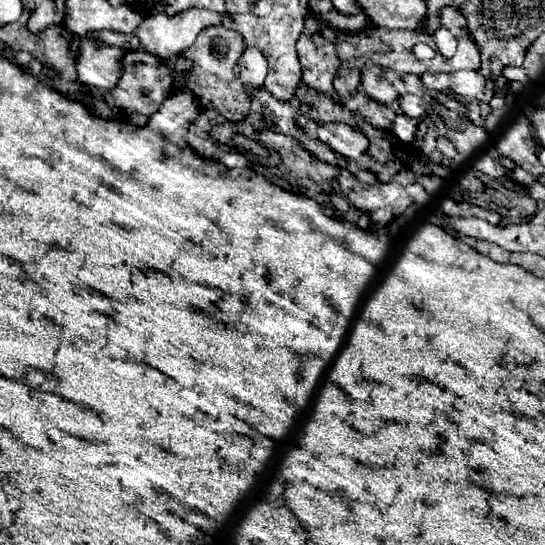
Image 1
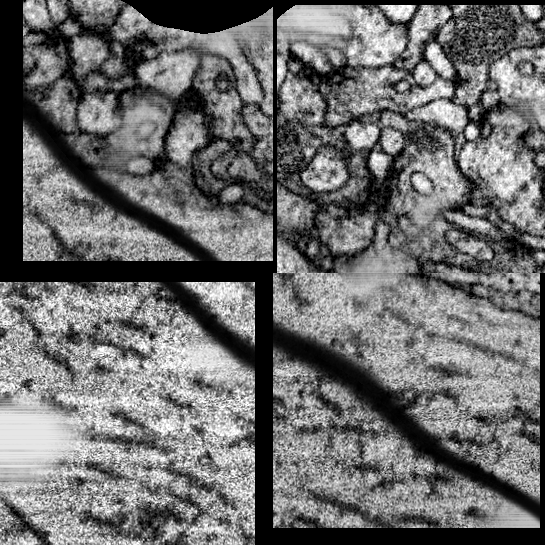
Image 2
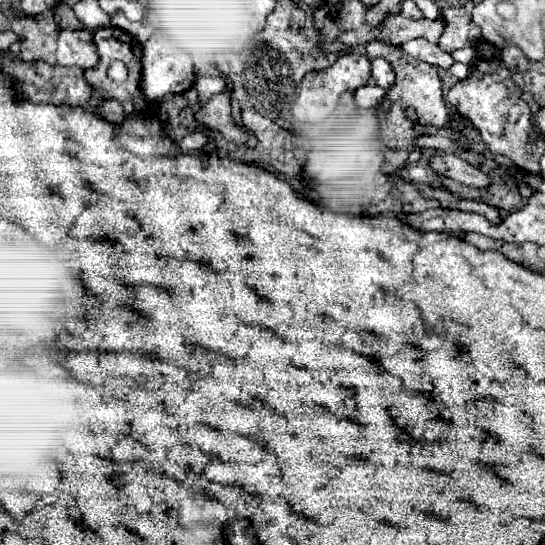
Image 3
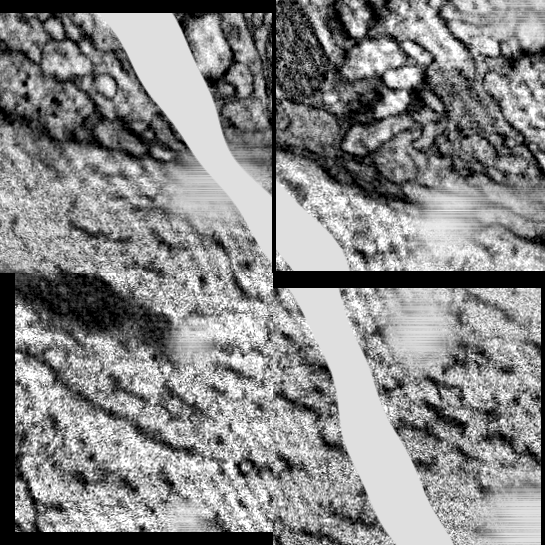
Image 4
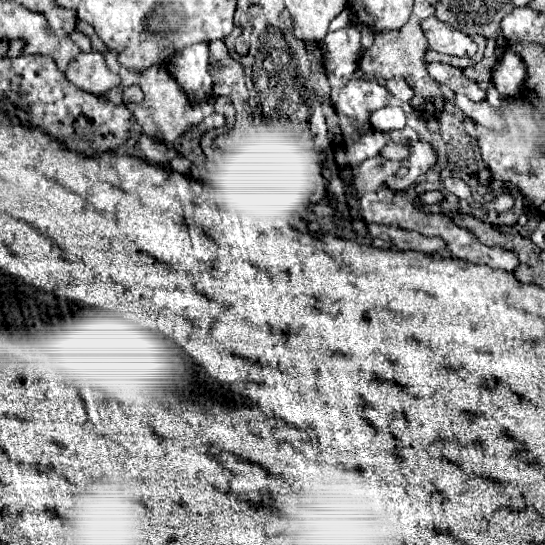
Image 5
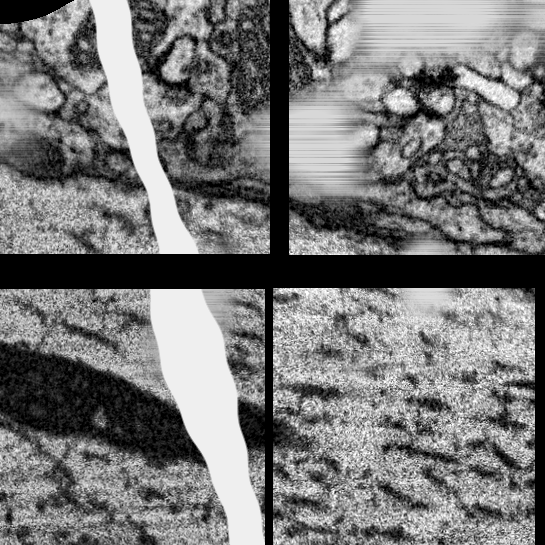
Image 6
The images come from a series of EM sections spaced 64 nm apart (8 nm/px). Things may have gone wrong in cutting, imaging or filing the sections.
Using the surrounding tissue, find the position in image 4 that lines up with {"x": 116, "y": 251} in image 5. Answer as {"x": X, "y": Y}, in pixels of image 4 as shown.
{"x": 82, "y": 243}

